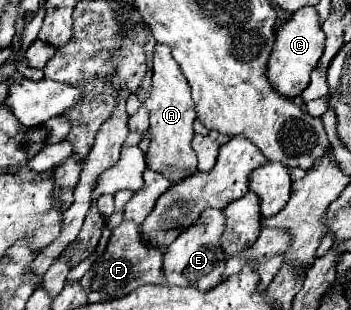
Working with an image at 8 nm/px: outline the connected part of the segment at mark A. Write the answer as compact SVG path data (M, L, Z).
M163 44L155 46L155 58L153 58L153 78L151 78L151 94L143 102L143 106L149 112L149 152L147 152L147 168L163 174L173 184L183 182L189 174L195 174L197 170L197 156L191 148L193 140L193 122L195 122L195 110L191 100L189 84L175 60L171 60L171 50Z

